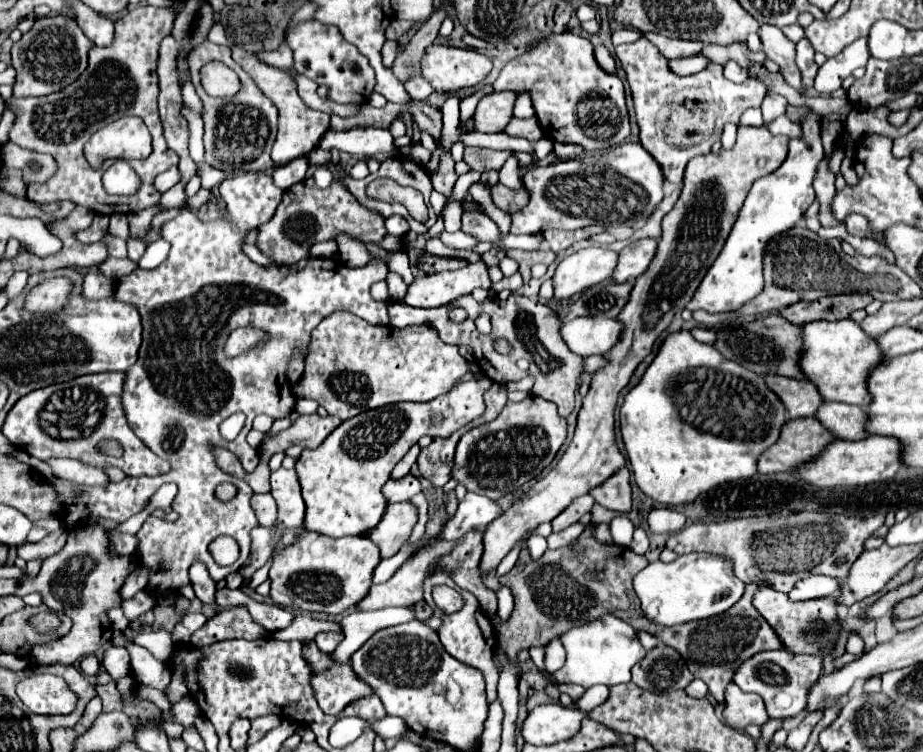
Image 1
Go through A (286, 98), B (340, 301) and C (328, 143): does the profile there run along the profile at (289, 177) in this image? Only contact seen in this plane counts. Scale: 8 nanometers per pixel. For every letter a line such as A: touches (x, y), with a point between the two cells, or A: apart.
A: touches (290, 161)
B: touches (275, 181)
C: apart

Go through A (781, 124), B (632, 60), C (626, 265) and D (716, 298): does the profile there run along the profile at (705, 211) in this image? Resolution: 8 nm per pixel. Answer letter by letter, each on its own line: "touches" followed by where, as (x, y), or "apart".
A: touches (776, 134)
B: touches (688, 163)
C: touches (650, 261)
D: touches (736, 221)

